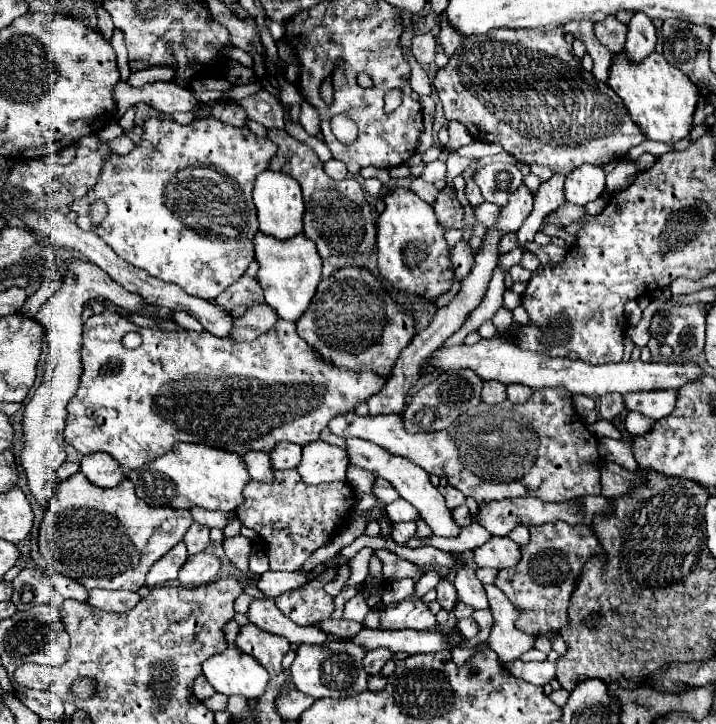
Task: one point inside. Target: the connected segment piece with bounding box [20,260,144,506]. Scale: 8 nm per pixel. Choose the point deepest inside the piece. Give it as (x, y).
(43, 452)

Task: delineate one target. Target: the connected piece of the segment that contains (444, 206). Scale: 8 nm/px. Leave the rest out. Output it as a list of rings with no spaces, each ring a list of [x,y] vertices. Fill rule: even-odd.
[[[450,188],[442,190],[434,202],[434,214],[438,218],[438,226],[444,226],[444,230],[464,230],[464,208],[456,200]]]

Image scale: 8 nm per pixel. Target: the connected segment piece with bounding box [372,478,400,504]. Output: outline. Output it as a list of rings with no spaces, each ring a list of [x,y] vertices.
[[[376,478],[376,480],[374,480],[372,492],[374,492],[380,500],[384,500],[386,504],[390,504],[390,502],[394,502],[394,500],[400,498],[398,492],[390,486],[390,482],[386,482],[386,480],[382,480],[382,478]]]

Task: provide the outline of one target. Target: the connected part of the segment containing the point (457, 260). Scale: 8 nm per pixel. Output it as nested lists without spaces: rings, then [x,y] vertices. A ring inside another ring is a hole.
[[[460,240],[454,246],[454,250],[450,254],[450,260],[452,260],[452,266],[454,266],[454,280],[462,280],[470,274],[470,268],[474,264],[474,254],[472,254],[466,240]]]

